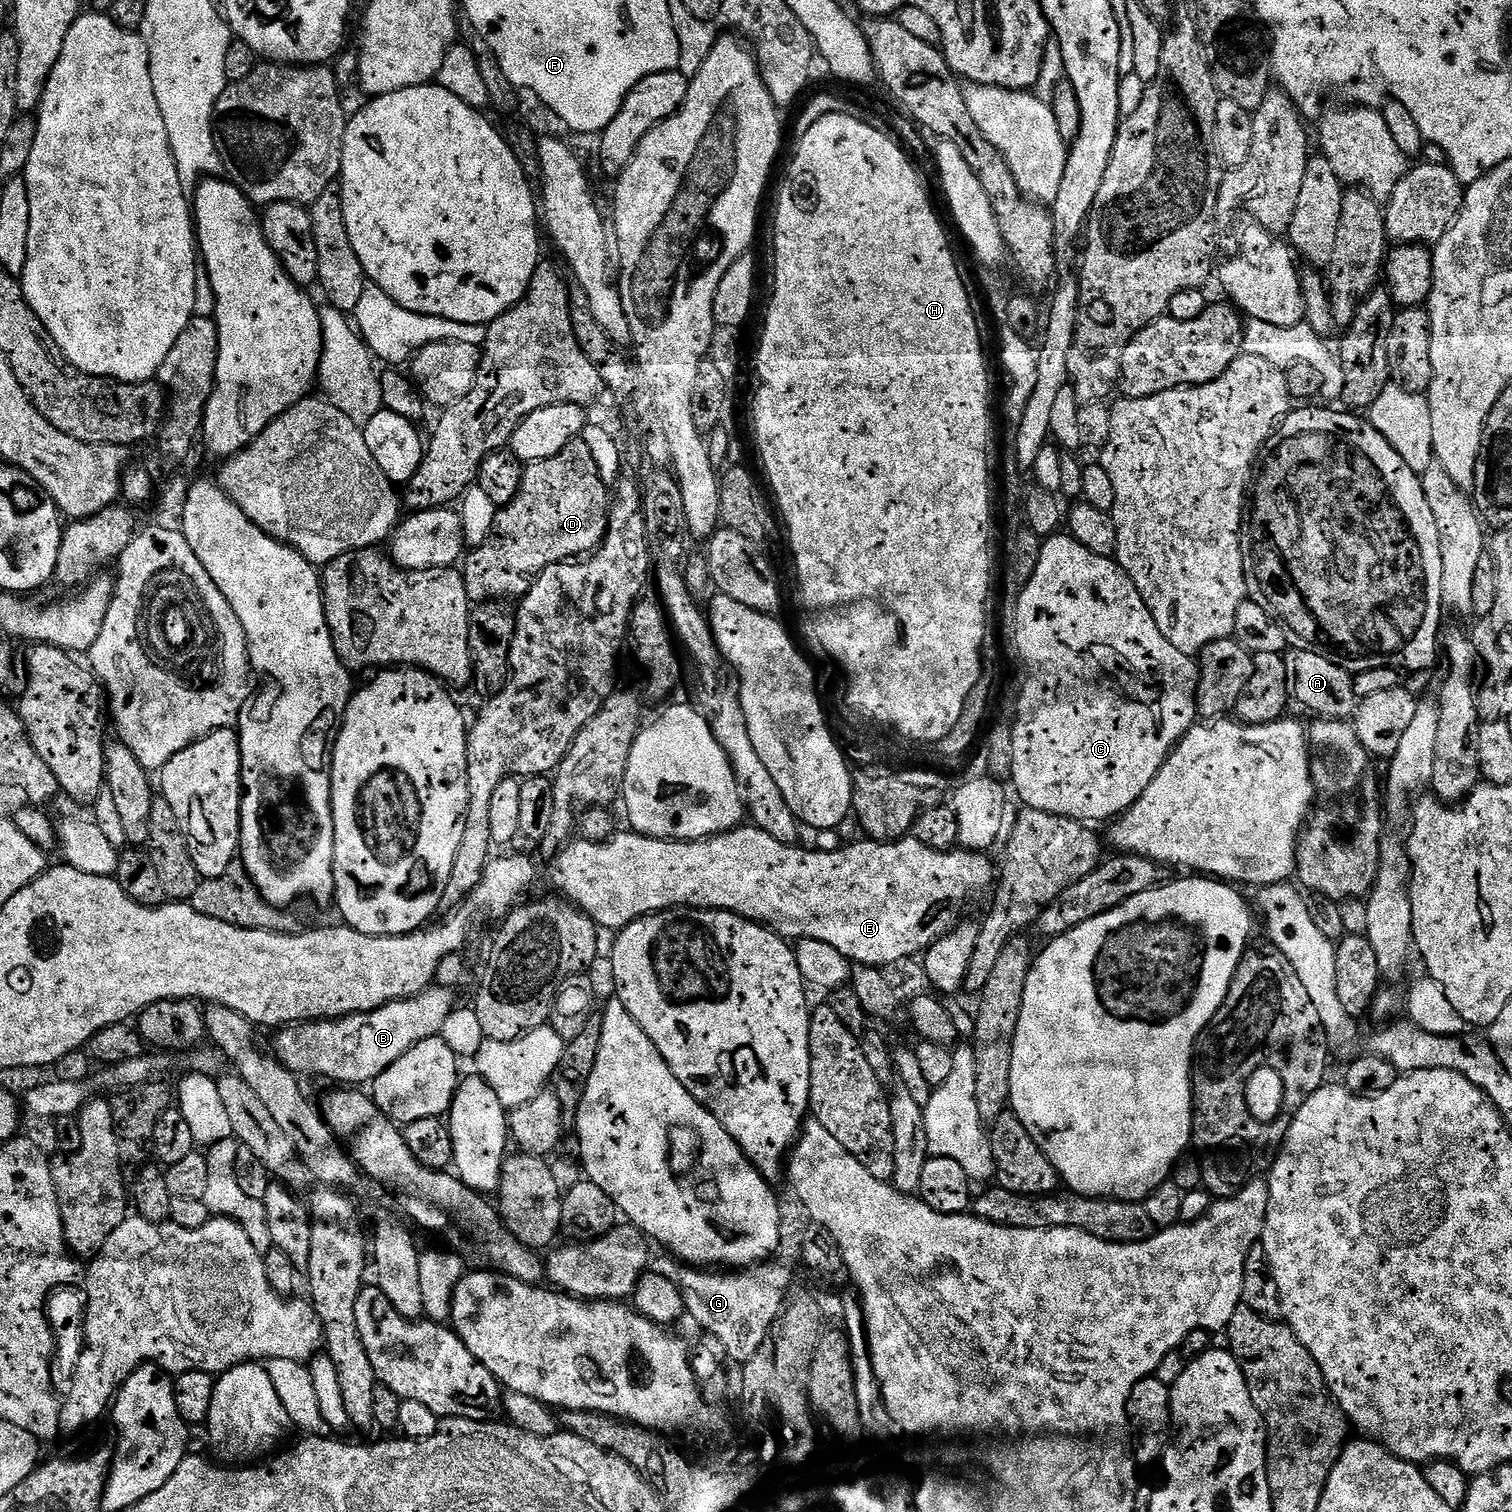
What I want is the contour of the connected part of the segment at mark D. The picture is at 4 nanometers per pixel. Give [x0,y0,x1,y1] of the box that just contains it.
[462,438,610,605]

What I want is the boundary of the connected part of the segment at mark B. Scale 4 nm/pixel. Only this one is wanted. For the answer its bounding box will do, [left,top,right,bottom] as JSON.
[274,986,457,1086]

